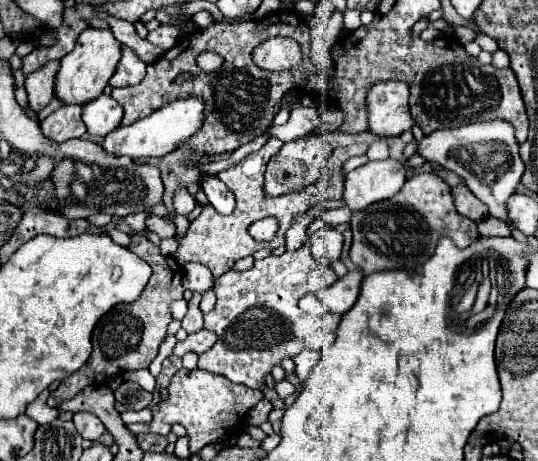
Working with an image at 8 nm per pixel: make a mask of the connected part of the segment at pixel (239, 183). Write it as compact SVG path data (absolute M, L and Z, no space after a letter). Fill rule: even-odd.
M271 138L261 150L251 152L239 164L235 164L235 166L227 168L227 170L221 170L217 174L227 184L227 188L231 189L231 192L235 194L235 208L233 208L231 214L221 216L213 206L199 204L201 206L201 214L191 222L187 236L181 240L179 248L173 254L173 258L177 258L177 262L198 261L207 266L212 272L213 278L217 279L229 270L231 266L233 267L239 259L251 256L251 254L255 254L261 248L271 248L273 250L277 246L285 246L285 232L287 232L289 224L293 222L293 218L297 214L305 212L309 206L313 206L313 204L317 204L321 200L341 200L343 180L345 180L345 176L343 176L343 162L349 160L351 156L365 154L369 144L361 142L361 144L351 144L351 146L345 146L345 148L335 148L331 152L331 156L327 158L325 166L321 168L321 174L319 174L315 184L305 186L301 192L289 192L289 194L283 194L279 198L269 198L263 192L263 184L265 184L263 174L265 174L265 166L267 166L269 158L275 152L279 152L279 148L281 148L281 140ZM267 216L277 218L279 230L277 230L277 234L275 234L275 238L271 242L259 242L259 240L255 240L249 234L249 226L253 222L261 220L261 218L267 218Z

